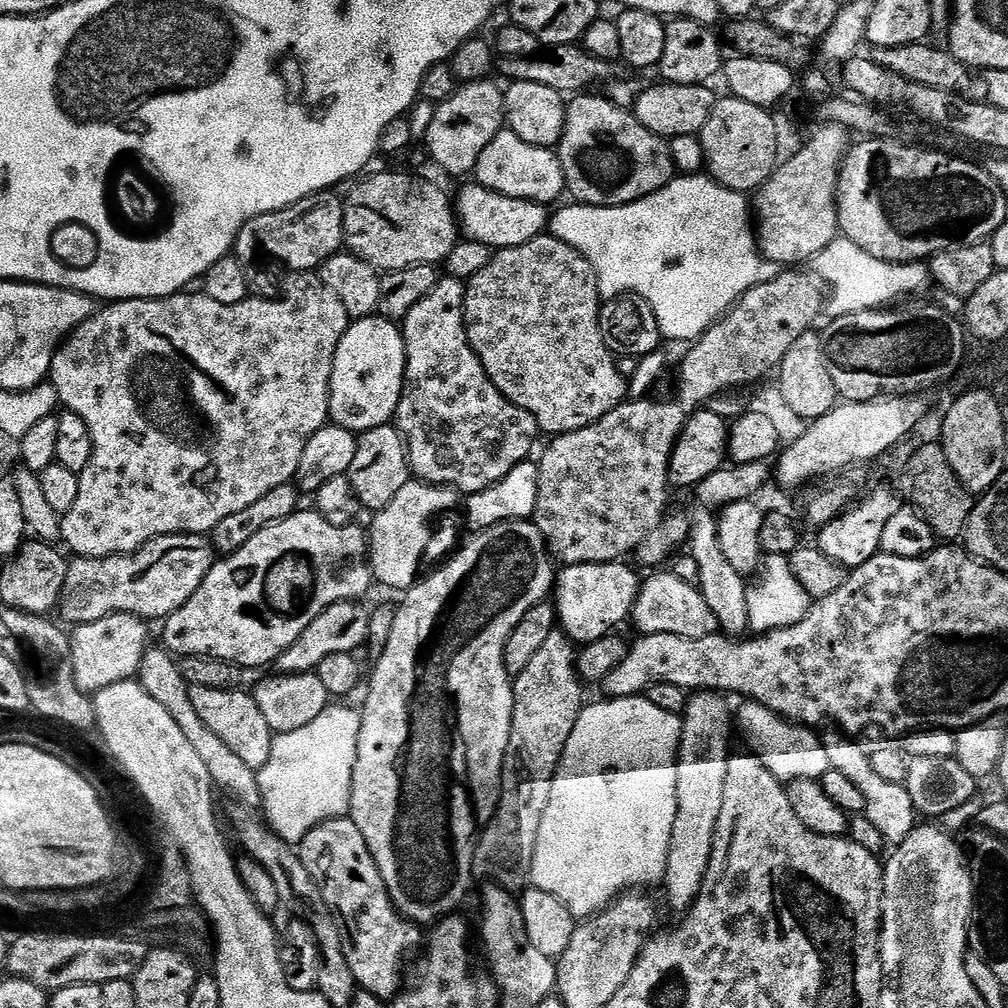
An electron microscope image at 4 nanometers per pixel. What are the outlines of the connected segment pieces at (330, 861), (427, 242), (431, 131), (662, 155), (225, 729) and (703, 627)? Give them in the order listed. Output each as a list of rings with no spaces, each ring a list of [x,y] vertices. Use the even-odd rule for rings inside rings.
[[[350,818],[327,820],[314,826],[314,830],[300,841],[298,855],[308,865],[308,871],[319,883],[324,900],[336,916],[344,960],[355,983],[382,1001],[395,1000],[406,976],[404,955],[411,948],[421,947],[422,932],[393,906],[386,882],[382,882],[382,874],[366,846],[366,838],[362,838],[362,830],[358,830]]]
[[[376,172],[369,180],[361,179],[344,201],[344,244],[351,255],[362,258],[381,273],[397,272],[415,264],[439,265],[458,243],[456,209],[450,196],[436,184],[404,172]]]
[[[485,78],[472,83],[461,83],[450,98],[446,98],[442,103],[435,105],[432,121],[429,122],[426,130],[426,146],[432,155],[432,160],[444,172],[449,172],[452,176],[464,176],[473,171],[486,146],[505,127],[504,118],[504,93],[501,85],[491,84],[491,79]]]
[[[576,94],[567,101],[564,110],[564,129],[560,134],[560,142],[554,149],[562,166],[567,195],[573,201],[582,204],[613,208],[641,200],[662,190],[662,186],[666,186],[674,178],[667,143],[650,130],[646,130],[646,126],[639,124],[629,109],[618,107],[607,95],[592,95],[596,94]]]
[[[191,686],[188,693],[190,702],[194,702],[194,710],[198,710],[198,718],[202,718],[202,722],[206,722],[206,726],[210,726],[210,730],[214,730],[214,734],[218,734],[218,738],[222,738],[222,742],[226,742],[226,746],[230,746],[230,750],[234,750],[242,762],[246,762],[246,766],[257,770],[266,766],[274,733],[266,718],[262,718],[262,710],[258,710],[255,695],[248,693],[247,696],[244,690],[208,686]]]
[[[670,570],[656,572],[649,580],[645,579],[641,583],[630,620],[636,623],[637,633],[645,636],[678,634],[682,638],[702,638],[713,635],[718,628],[714,614],[710,614],[710,606],[706,606],[706,598],[702,598],[699,587],[690,582],[682,582],[682,578]]]

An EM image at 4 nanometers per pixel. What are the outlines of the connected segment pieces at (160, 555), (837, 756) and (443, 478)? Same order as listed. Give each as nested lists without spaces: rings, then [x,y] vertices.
[[[185,534],[182,536],[160,536],[150,543],[142,545],[137,552],[127,556],[108,556],[105,560],[76,558],[69,563],[68,573],[62,586],[58,605],[59,615],[69,620],[69,625],[98,622],[110,614],[130,614],[145,622],[163,622],[172,616],[202,586],[206,574],[214,563],[214,549],[209,537],[204,534]]]
[[[832,730],[829,736],[823,737],[829,768],[839,770],[845,778],[850,778],[850,782],[854,782],[854,786],[858,786],[862,798],[866,798],[866,806],[862,814],[879,831],[885,845],[895,846],[906,842],[906,838],[910,838],[912,831],[918,827],[918,813],[907,788],[903,784],[886,782],[886,778],[875,773],[874,766],[868,761],[869,753],[866,748],[864,752],[863,746],[855,744],[852,740],[855,739],[836,730]]]
[[[441,275],[426,294],[426,298],[415,303],[410,314],[406,314],[402,321],[406,370],[394,427],[404,438],[408,466],[415,479],[425,484],[455,488],[460,494],[471,494],[494,486],[494,482],[510,474],[514,466],[529,459],[533,455],[532,443],[538,437],[538,429],[533,416],[510,403],[496,389],[494,382],[490,382],[482,362],[474,354],[464,325],[465,287],[463,279]]]

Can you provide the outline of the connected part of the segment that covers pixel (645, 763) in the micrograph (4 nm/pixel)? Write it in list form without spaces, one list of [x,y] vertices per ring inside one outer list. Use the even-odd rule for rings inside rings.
[[[644,694],[638,696],[621,696],[619,698],[604,698],[601,699],[601,701],[601,704],[590,705],[591,703],[589,703],[587,706],[581,707],[578,722],[574,726],[574,730],[566,742],[566,750],[562,754],[560,766],[556,769],[556,777],[550,786],[550,802],[546,806],[546,814],[542,814],[542,826],[538,826],[538,842],[534,850],[534,862],[532,863],[532,874],[530,877],[531,883],[535,885],[535,887],[541,888],[541,890],[546,891],[547,894],[552,894],[555,898],[558,898],[558,901],[564,903],[577,918],[595,916],[597,912],[601,912],[603,908],[608,907],[617,896],[629,890],[639,889],[641,886],[648,886],[644,884],[659,885],[661,881],[663,881],[668,851],[670,850],[670,830],[674,830],[674,818],[678,814],[678,770],[676,769],[676,755],[680,749],[681,717],[674,713],[668,713],[666,710],[662,710],[661,707],[654,705],[652,701],[648,700],[647,695]]]

